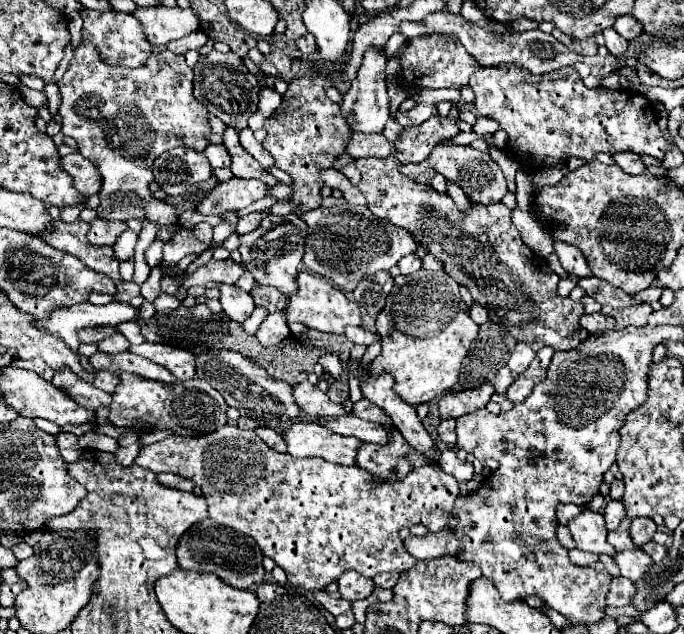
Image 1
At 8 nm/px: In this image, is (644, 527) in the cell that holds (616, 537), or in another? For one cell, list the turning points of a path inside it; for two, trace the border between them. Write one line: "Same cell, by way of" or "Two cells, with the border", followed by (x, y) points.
Two cells, with the border (630, 524), (629, 535), (632, 539), (632, 542), (634, 542), (634, 544), (637, 547)

